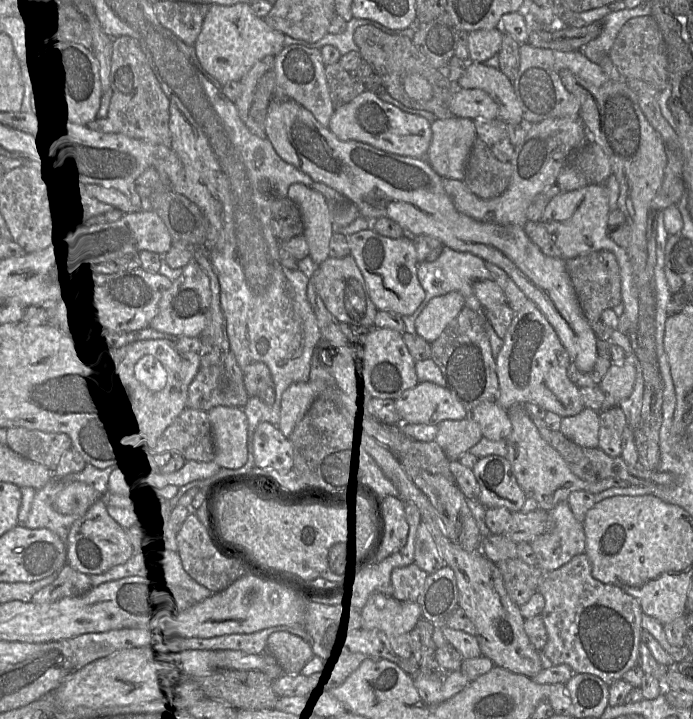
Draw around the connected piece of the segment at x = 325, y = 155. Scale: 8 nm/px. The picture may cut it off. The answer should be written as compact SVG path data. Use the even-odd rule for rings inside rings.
M273 100L267 109L264 127L267 138L284 161L307 174L314 182L325 184L345 196L358 207L360 216L371 222L382 217L389 218L402 227L405 235L432 236L439 239L444 246L458 252L471 253L502 268L545 315L566 349L570 362L580 372L590 372L594 368L598 357L598 338L581 309L567 272L566 260L545 255L531 241L524 227L481 222L460 213L444 189L443 178L433 170L425 158L388 153L359 141L342 141L328 127L320 124L310 111L294 100Z

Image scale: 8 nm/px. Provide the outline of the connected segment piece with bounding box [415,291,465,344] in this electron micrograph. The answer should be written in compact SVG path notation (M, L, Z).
M456 291L432 298L415 321L416 334L431 344L464 306L464 297Z

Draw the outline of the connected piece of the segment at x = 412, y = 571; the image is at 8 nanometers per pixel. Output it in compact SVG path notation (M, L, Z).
M414 562L408 566L395 568L391 573L393 595L399 601L416 602L428 574Z

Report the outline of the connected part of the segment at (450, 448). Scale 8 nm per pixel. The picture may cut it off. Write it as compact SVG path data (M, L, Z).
M468 415L462 420L444 420L439 423L434 441L438 443L451 461L458 460L482 437L480 425Z

